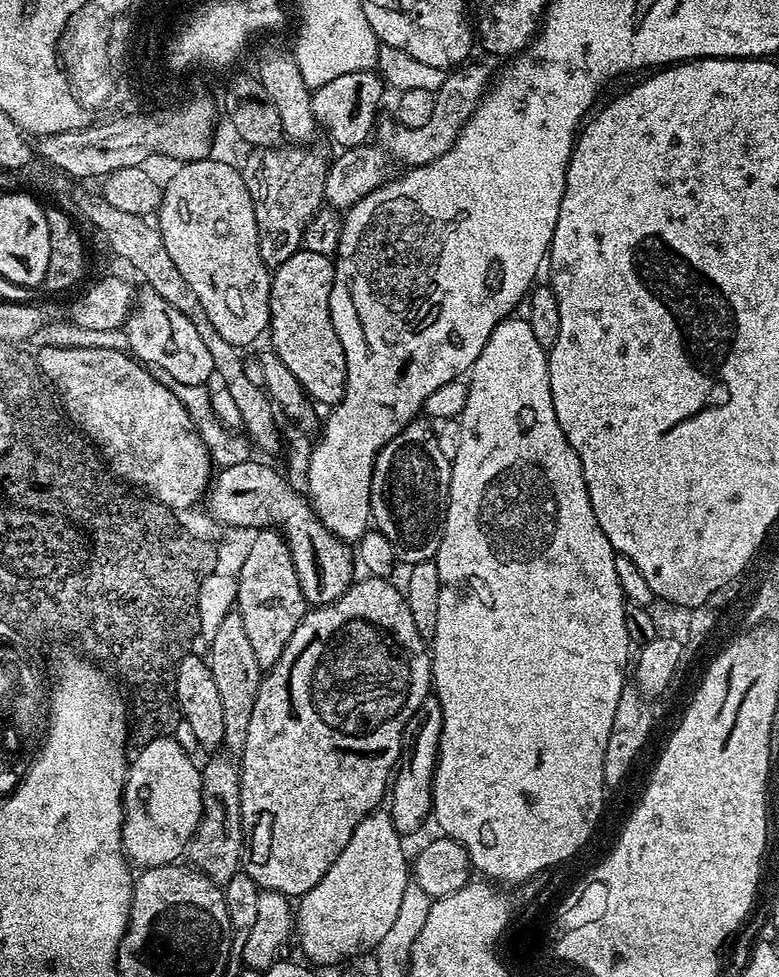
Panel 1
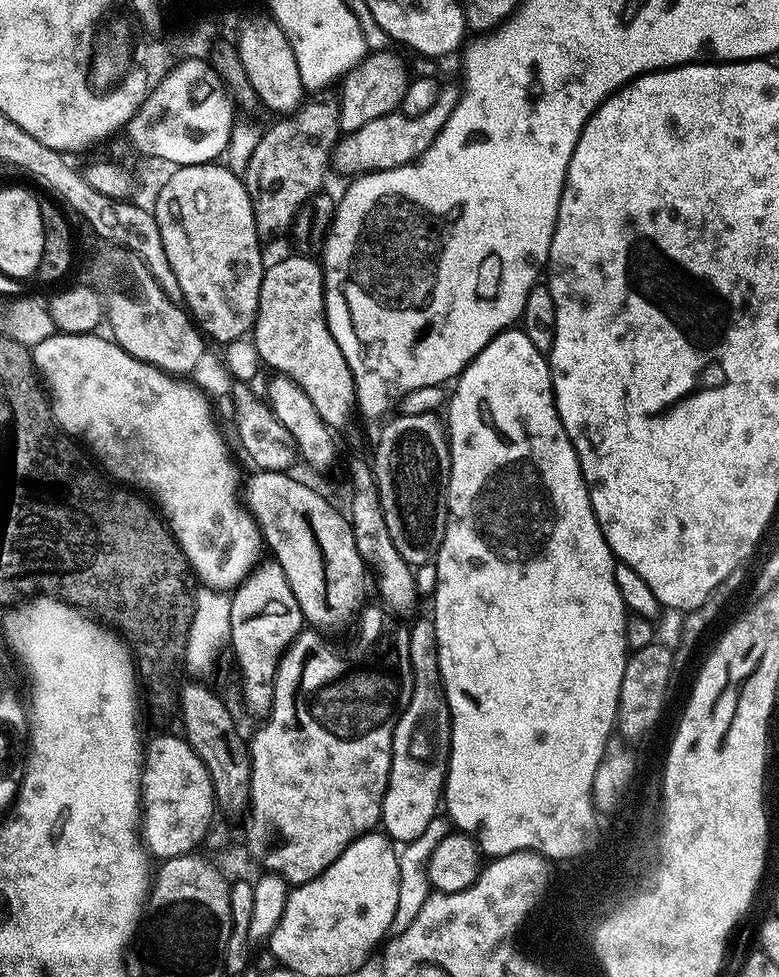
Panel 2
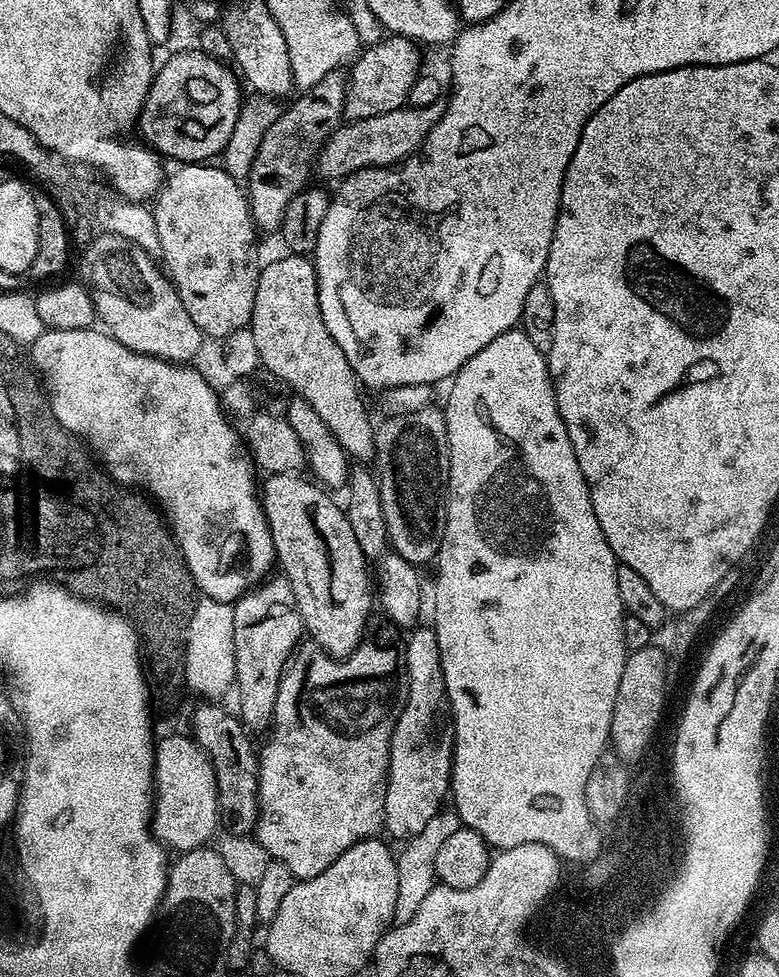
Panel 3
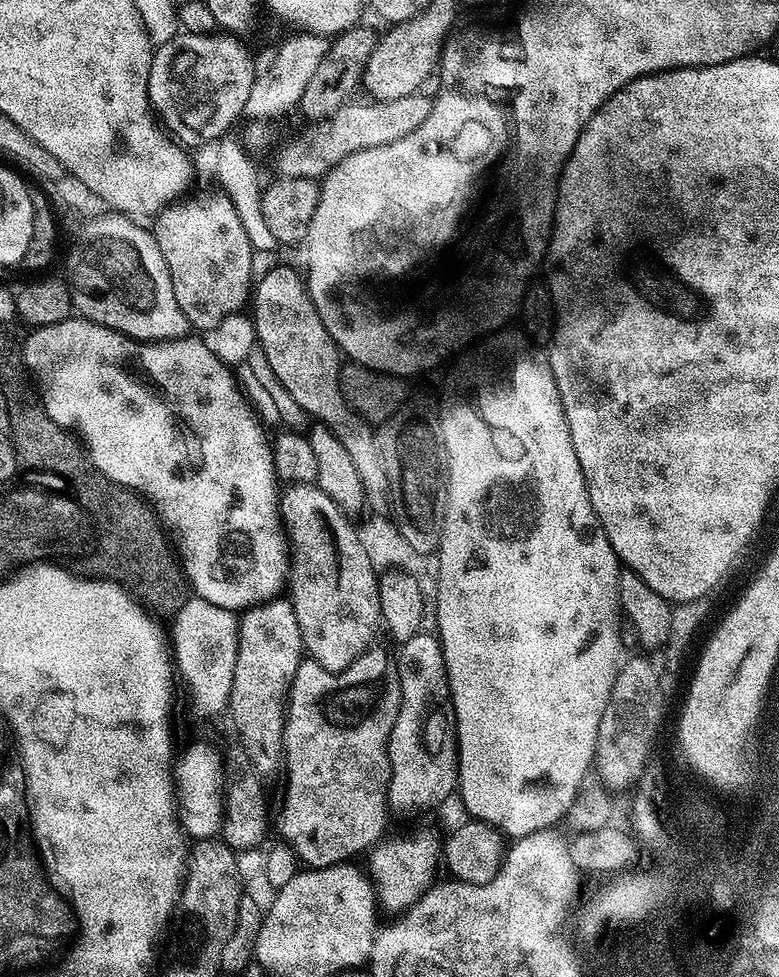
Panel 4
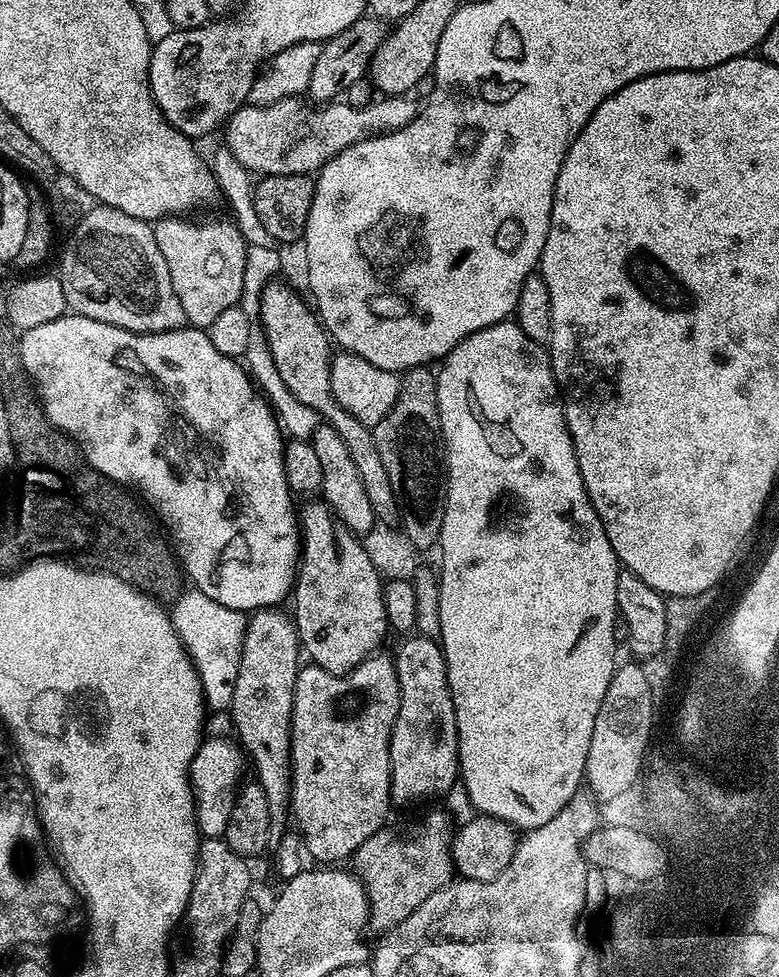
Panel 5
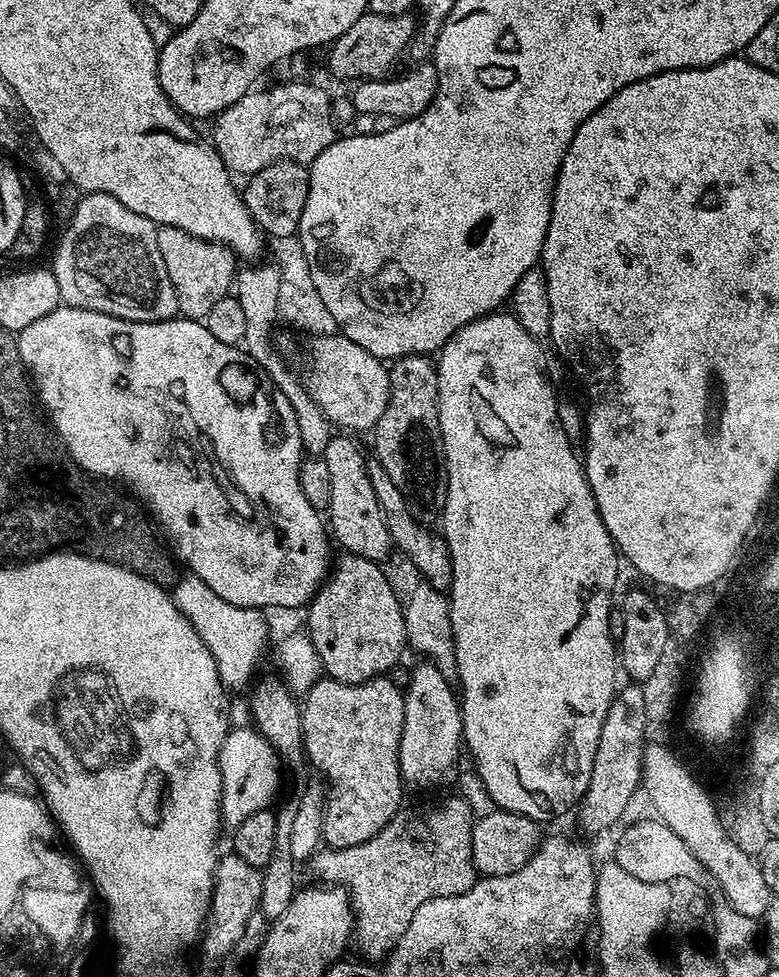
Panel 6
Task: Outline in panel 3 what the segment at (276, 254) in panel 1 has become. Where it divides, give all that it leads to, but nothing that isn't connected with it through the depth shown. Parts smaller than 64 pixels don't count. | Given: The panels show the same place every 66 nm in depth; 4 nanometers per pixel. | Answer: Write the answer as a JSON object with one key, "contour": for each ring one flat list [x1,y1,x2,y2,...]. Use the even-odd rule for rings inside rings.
{"contour":[[332,71,320,82,308,91,301,91,297,100,292,105,285,107,280,116,262,138,261,145,258,146,257,154,254,155,253,166,246,179,246,195,250,201,253,223,261,233,273,232,279,229,280,223,284,221,284,211,288,203,300,192,309,187,312,172,314,176,314,161,317,159,321,148,327,144,337,128,340,127,345,119,344,114,344,95,348,85,343,71]]}

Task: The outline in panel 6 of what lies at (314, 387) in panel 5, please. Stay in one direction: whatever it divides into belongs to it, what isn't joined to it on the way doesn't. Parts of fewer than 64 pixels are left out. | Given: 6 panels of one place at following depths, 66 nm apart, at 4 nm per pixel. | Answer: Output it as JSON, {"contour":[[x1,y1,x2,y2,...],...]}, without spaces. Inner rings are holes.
{"contour":[[368,460,368,477,370,486,374,486,374,494,378,498,378,506,384,515,384,521,388,527,389,537,397,549,401,548,412,559,412,564,421,572,423,579,430,585,441,590,451,589,452,586,452,559,448,543,444,541,439,531,431,532,427,523,421,522,402,498,402,490,394,486,390,474,380,465,379,460]]}

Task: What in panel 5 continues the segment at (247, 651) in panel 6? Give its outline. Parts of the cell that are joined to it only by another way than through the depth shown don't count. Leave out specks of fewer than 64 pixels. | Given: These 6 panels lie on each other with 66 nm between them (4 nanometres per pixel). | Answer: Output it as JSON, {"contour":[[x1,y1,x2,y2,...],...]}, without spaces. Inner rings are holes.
{"contour":[[189,588,181,591,173,601,170,619,199,674,207,707,227,711,233,698,236,676,238,676,247,617,241,612,222,606,217,600,207,598,201,591]]}

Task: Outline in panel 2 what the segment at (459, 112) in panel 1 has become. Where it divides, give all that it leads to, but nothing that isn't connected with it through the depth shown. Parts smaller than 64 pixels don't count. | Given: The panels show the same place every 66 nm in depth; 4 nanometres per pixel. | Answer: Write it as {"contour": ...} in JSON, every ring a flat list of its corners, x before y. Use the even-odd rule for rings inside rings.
{"contour":[[445,83,438,94,438,102,426,110,421,116,406,116,403,112,387,112,382,118,374,118,374,122,366,122,358,130,347,133,336,141,334,149,334,168,340,172,352,172,351,174,363,174,366,172,384,172,387,168,401,168,404,164,411,164,420,159,420,156,434,142,436,135,446,126,446,120,454,110,454,106,460,101,461,89,452,84]]}

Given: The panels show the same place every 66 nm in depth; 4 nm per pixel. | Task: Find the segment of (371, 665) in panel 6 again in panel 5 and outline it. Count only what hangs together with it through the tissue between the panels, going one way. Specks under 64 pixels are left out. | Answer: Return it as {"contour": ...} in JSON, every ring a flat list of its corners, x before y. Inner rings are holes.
{"contour":[[319,503,308,504,298,512,302,551,294,585,294,625,299,636,299,647,305,653,308,651,308,656,312,659,309,661,317,668,343,676,379,649,376,647,383,642,384,635,389,634,390,627,383,602,384,584,380,580,382,572,370,560,363,543,336,518,336,513,327,503]]}

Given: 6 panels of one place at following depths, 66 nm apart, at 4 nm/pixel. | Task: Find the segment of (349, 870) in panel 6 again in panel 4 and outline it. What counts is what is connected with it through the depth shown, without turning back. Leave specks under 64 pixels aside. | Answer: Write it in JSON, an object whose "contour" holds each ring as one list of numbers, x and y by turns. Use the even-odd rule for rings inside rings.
{"contour":[[404,836,401,840,385,839,371,849,372,868,370,875,376,886,376,894,381,905,388,908,407,910,432,887,436,876,436,864,441,863,442,848,432,836]]}

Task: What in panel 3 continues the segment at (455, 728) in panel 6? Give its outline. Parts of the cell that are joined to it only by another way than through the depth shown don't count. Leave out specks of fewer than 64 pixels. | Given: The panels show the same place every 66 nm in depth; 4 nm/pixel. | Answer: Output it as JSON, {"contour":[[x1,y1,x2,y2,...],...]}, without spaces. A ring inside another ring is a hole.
{"contour":[[415,627,403,645,404,671,408,680,407,704,395,724,388,755,384,828,401,840,417,835,442,808,442,800,447,799,451,789,455,752,455,727,436,632,433,627,422,627]]}

